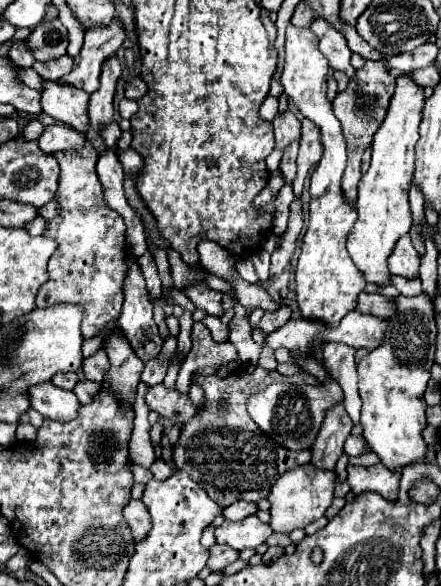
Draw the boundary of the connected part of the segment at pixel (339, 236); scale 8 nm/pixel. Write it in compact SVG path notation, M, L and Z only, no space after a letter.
M288 24L284 48L286 48L286 58L284 58L284 70L280 76L280 82L284 86L284 94L288 94L292 98L292 102L298 106L298 110L320 128L322 146L324 146L324 156L322 156L318 168L314 170L314 174L310 178L310 224L308 224L308 230L302 238L302 252L300 252L298 266L296 266L296 302L298 302L302 318L318 320L318 322L334 328L340 324L342 316L356 310L358 294L366 286L364 274L352 264L352 260L346 252L346 238L348 238L348 232L352 230L352 224L356 222L356 208L352 208L340 192L340 180L342 180L342 174L346 168L346 142L342 136L342 126L332 112L332 104L326 98L326 74L328 74L330 66L328 66L328 60L318 50L316 34L310 28L296 28L294 24Z

